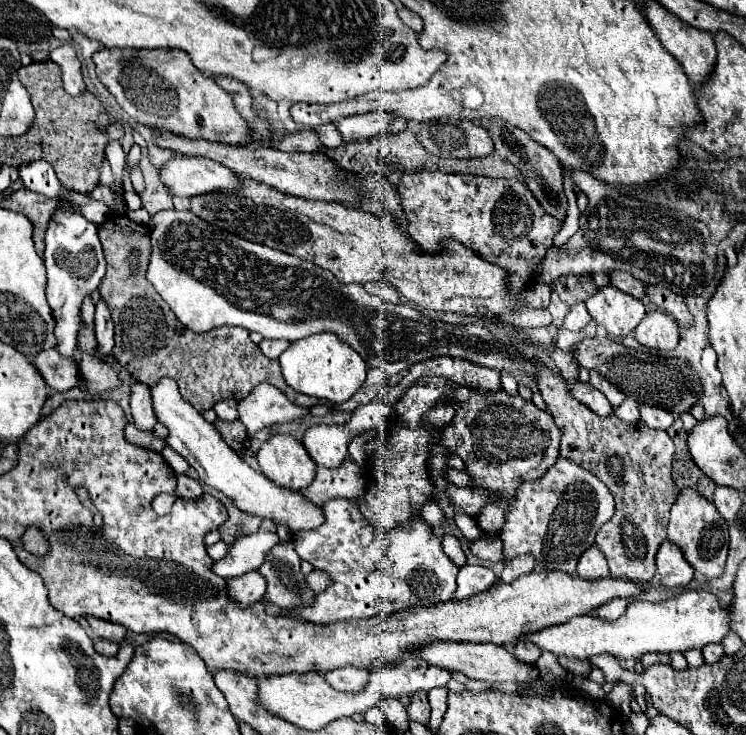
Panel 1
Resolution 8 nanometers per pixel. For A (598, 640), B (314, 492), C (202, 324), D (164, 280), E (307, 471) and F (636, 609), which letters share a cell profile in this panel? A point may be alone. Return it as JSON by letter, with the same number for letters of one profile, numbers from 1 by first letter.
{"A":1,"B":2,"C":3,"D":3,"E":4,"F":1}

